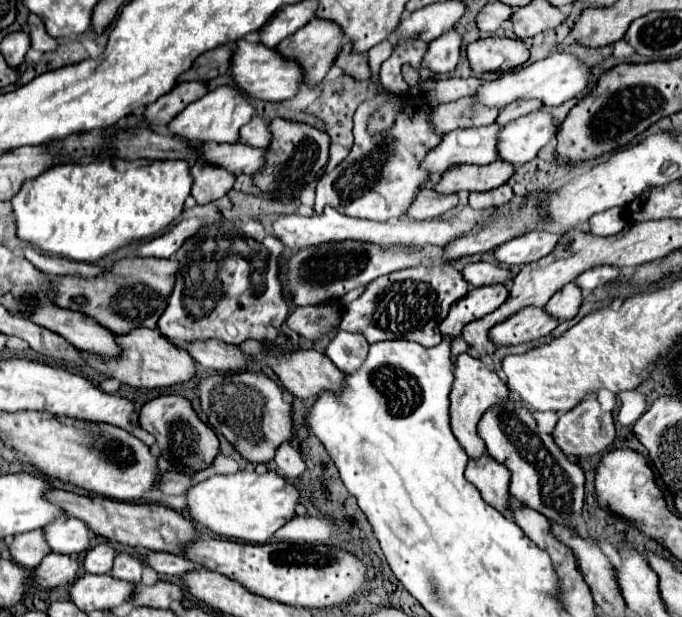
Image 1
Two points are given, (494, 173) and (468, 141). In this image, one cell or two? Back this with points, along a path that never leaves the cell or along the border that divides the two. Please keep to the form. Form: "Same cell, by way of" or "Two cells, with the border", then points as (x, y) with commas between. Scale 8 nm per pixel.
Two cells, with the border (442, 174), (444, 174), (450, 167), (453, 167), (454, 165), (460, 163), (489, 165), (490, 163), (493, 163), (494, 161), (497, 161), (500, 158)

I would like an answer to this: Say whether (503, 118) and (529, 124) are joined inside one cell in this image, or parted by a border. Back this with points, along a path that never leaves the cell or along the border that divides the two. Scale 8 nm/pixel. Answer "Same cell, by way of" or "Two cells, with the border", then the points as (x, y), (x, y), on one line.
Two cells, with the border (501, 126), (506, 126), (510, 121), (519, 119), (524, 115), (529, 115), (534, 111), (539, 111), (544, 107)

